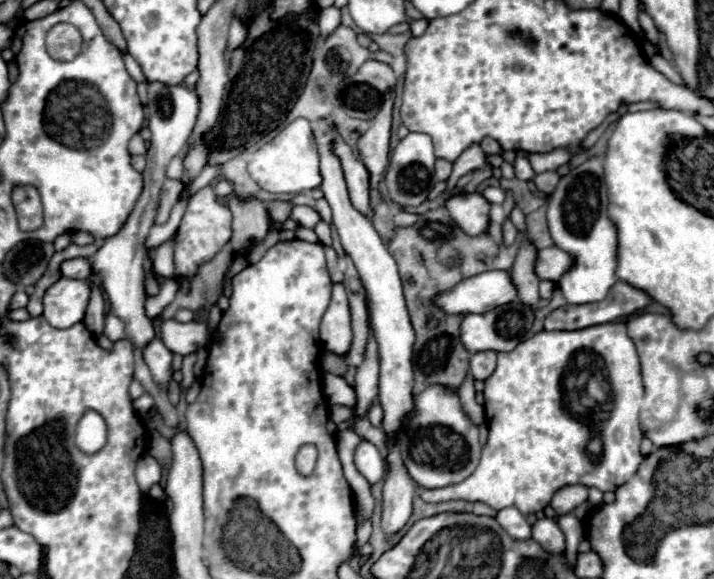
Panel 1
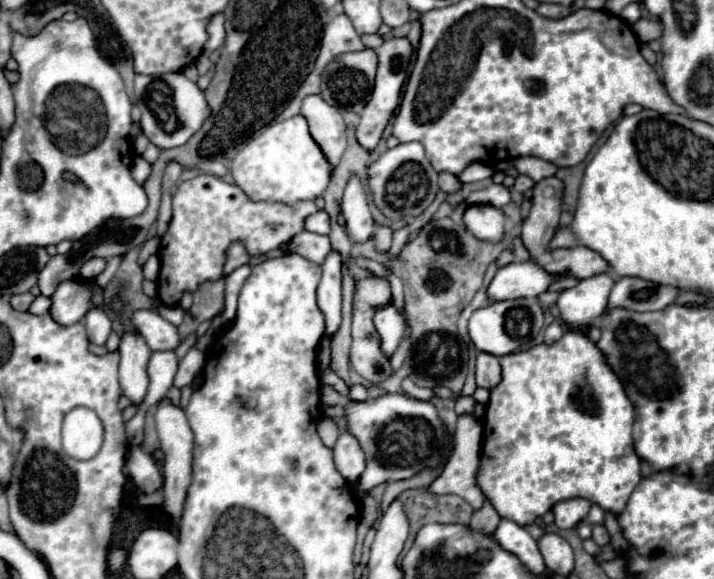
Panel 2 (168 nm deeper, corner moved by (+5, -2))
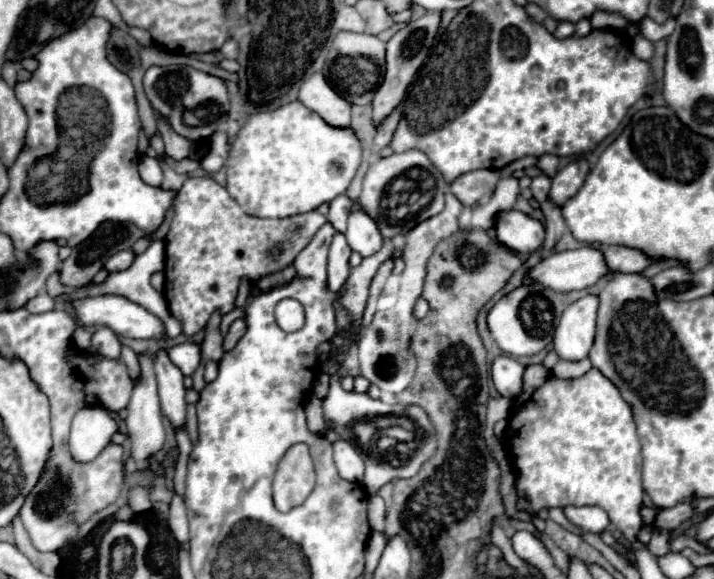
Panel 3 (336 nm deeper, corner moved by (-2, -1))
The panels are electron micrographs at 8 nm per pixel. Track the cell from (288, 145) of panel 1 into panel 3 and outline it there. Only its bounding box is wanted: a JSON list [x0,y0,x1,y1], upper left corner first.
[227,102,361,218]

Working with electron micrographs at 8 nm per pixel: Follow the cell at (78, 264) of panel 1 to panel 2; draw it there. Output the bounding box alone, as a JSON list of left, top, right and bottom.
[80,259,106,279]

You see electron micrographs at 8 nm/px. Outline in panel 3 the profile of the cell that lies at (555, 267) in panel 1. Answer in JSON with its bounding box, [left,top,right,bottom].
[601,246,653,272]

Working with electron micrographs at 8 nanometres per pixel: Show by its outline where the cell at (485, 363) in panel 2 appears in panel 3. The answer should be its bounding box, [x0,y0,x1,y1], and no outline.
[491,356,525,398]

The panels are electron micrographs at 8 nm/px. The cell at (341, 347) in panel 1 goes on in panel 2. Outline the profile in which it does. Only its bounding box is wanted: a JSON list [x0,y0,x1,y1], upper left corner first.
[318,249,342,335]

